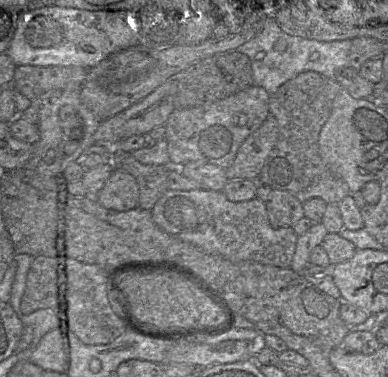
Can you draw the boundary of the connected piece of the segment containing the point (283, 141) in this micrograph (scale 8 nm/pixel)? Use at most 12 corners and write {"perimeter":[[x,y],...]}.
{"perimeter":[[307,71],[270,96],[278,140],[261,170],[301,203],[351,194],[319,153],[341,88]]}

